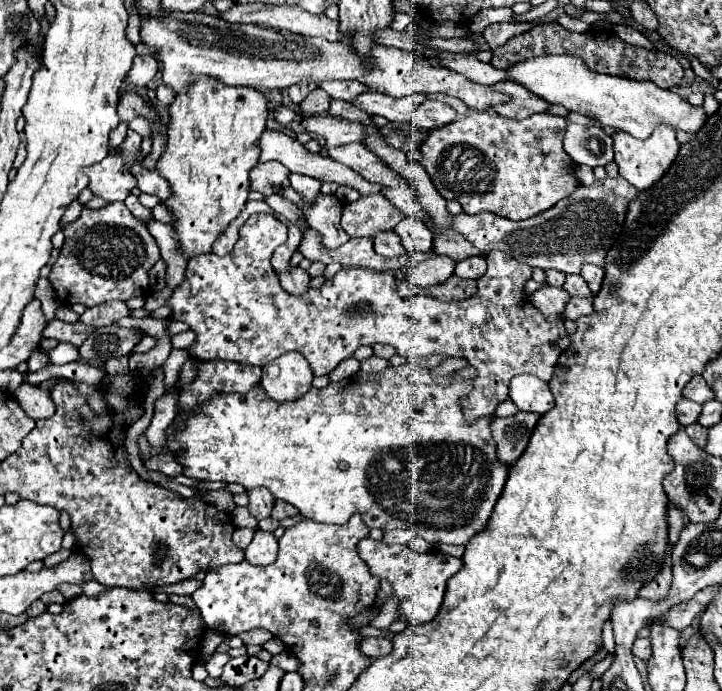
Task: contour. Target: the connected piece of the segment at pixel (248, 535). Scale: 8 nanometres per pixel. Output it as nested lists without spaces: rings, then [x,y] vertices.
[[[236,529],[234,535],[232,535],[232,543],[236,547],[240,547],[240,549],[246,549],[250,539],[252,539],[252,535],[254,535],[254,529]]]

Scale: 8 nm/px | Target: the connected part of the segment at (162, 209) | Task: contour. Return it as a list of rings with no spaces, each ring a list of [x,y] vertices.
[[[160,203],[160,205],[156,205],[152,211],[154,211],[156,221],[162,221],[162,223],[166,223],[166,225],[170,225],[170,227],[176,223],[176,217],[172,215],[172,211],[170,211],[166,205]]]

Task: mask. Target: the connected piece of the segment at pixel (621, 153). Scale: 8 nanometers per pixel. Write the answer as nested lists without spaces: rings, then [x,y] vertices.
[[[658,127],[658,131],[654,131],[654,135],[650,135],[650,139],[646,141],[634,139],[632,135],[624,131],[616,131],[612,139],[614,139],[614,161],[620,167],[620,175],[626,177],[638,191],[644,191],[650,185],[658,183],[664,177],[666,167],[674,163],[680,149],[676,135],[674,131],[670,131],[670,127]]]

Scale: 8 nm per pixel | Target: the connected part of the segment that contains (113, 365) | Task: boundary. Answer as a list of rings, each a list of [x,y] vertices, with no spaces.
[[[120,357],[120,359],[110,359],[110,361],[106,361],[106,371],[110,373],[110,375],[124,375],[124,373],[128,373],[128,357]]]

